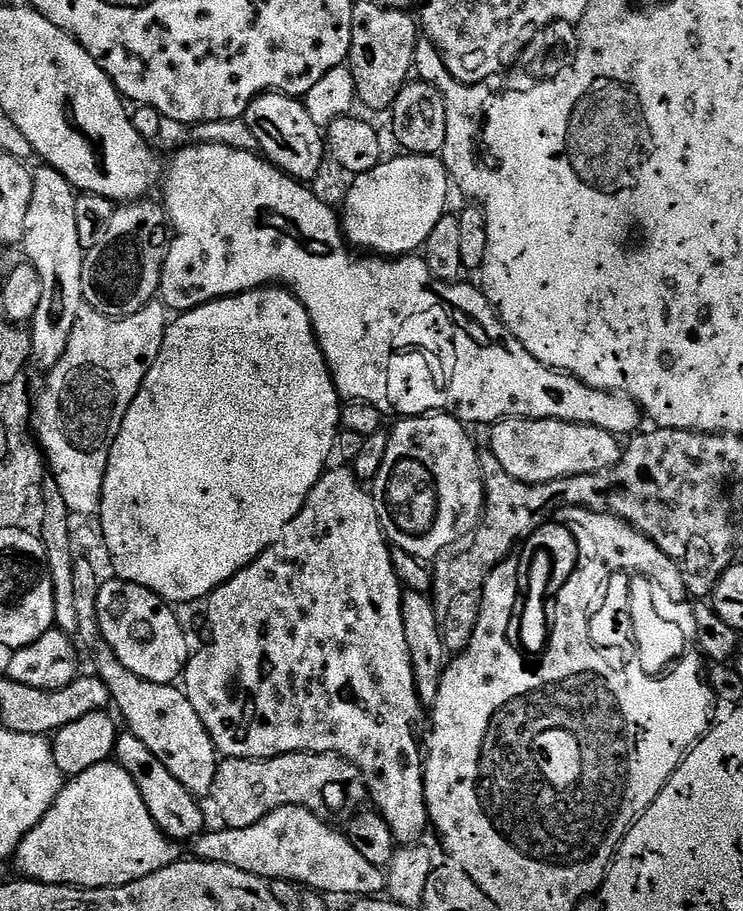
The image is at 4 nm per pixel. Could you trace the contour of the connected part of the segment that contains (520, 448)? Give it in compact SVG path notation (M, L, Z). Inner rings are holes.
M502 420L491 425L492 456L500 463L505 477L521 480L523 484L545 484L562 478L570 478L580 474L605 472L620 461L622 444L609 432L598 430L589 424L571 424L561 420Z

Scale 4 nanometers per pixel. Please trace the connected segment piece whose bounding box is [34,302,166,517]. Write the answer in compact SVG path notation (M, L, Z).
M156 302L149 303L147 308L140 308L121 320L89 315L89 320L81 319L73 324L64 353L47 373L48 381L40 392L40 401L36 400L34 404L34 436L46 457L47 467L52 467L51 479L65 499L69 513L95 517L100 511L100 491L108 465L102 455L102 437L104 428L108 427L108 415L115 405L127 404L135 388L142 386L144 375L148 373L150 357L155 358L159 354L160 343L164 341L164 315L165 309Z

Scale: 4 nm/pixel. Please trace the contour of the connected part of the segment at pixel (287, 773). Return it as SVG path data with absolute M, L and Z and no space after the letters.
M291 752L269 760L224 758L215 765L215 769L211 795L216 798L216 808L228 826L243 825L246 820L244 816L249 816L249 821L257 821L276 808L288 805L303 805L316 813L320 809L320 792L324 792L324 780L346 776L337 757L315 752Z

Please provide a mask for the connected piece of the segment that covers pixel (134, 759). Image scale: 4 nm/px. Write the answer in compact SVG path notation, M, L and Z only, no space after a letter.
M120 734L116 737L115 763L120 764L130 774L132 787L140 792L142 802L146 802L146 810L150 818L160 827L160 831L173 842L191 841L205 831L204 816L196 805L197 797L188 791L154 754L136 736Z

